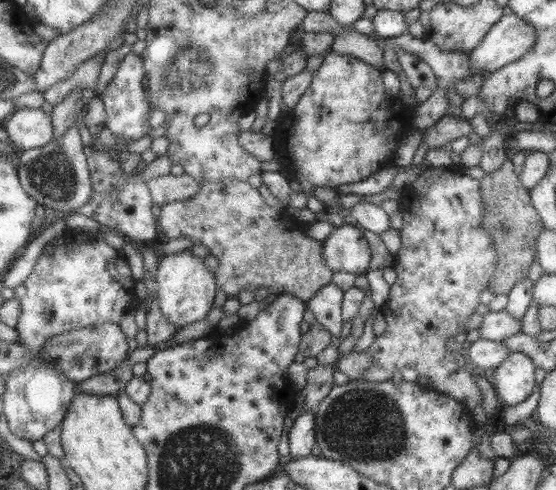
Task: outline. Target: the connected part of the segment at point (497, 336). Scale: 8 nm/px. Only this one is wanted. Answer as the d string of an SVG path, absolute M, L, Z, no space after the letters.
M504 309L501 311L489 311L482 316L481 326L477 328L479 338L501 342L521 331L522 317L513 317Z

